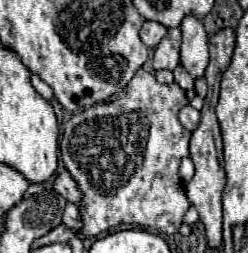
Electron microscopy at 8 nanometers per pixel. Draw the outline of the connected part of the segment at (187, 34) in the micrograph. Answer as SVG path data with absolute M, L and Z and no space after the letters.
M185 16L181 22L183 44L181 44L181 64L191 74L191 78L201 78L209 64L209 42L201 20Z

